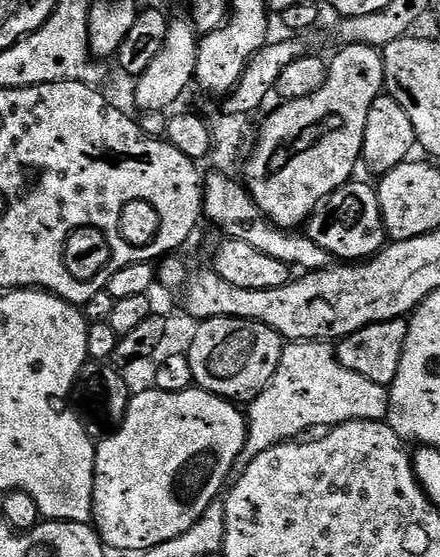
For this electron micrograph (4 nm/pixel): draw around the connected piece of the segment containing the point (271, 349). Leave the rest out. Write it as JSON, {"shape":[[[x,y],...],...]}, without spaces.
{"shape":[[[214,317],[203,320],[188,351],[192,382],[201,391],[209,391],[237,405],[247,405],[270,385],[286,341],[270,325],[234,317]]]}

